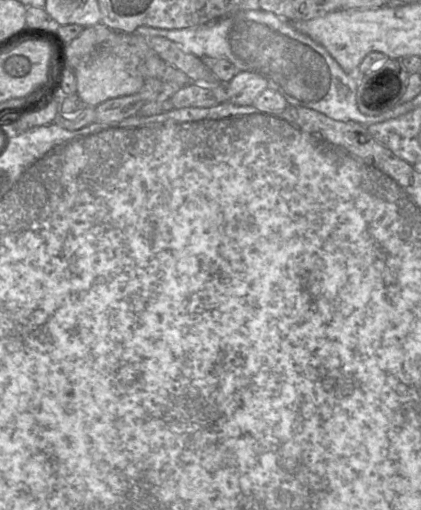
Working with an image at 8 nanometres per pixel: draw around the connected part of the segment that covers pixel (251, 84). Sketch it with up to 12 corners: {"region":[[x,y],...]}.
{"region":[[239,71],[226,85],[228,102],[253,105],[264,77]]}

